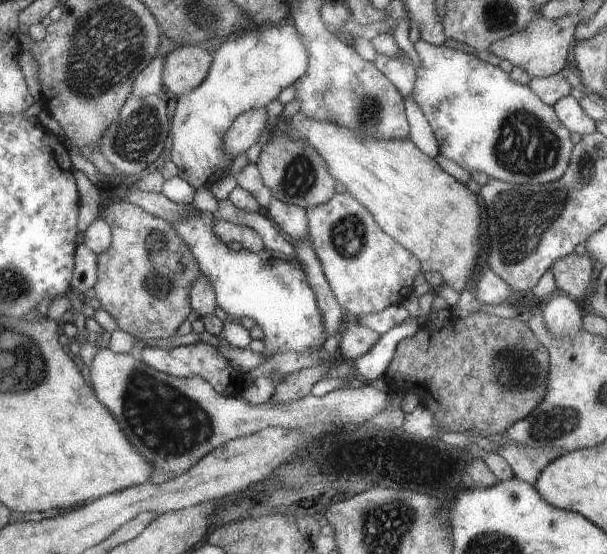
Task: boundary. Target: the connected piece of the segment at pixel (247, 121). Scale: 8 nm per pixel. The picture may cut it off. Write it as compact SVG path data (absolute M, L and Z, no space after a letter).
M251 108L243 113L227 130L223 151L231 158L245 153L249 147L258 142L261 132L267 125L267 111L265 108Z

